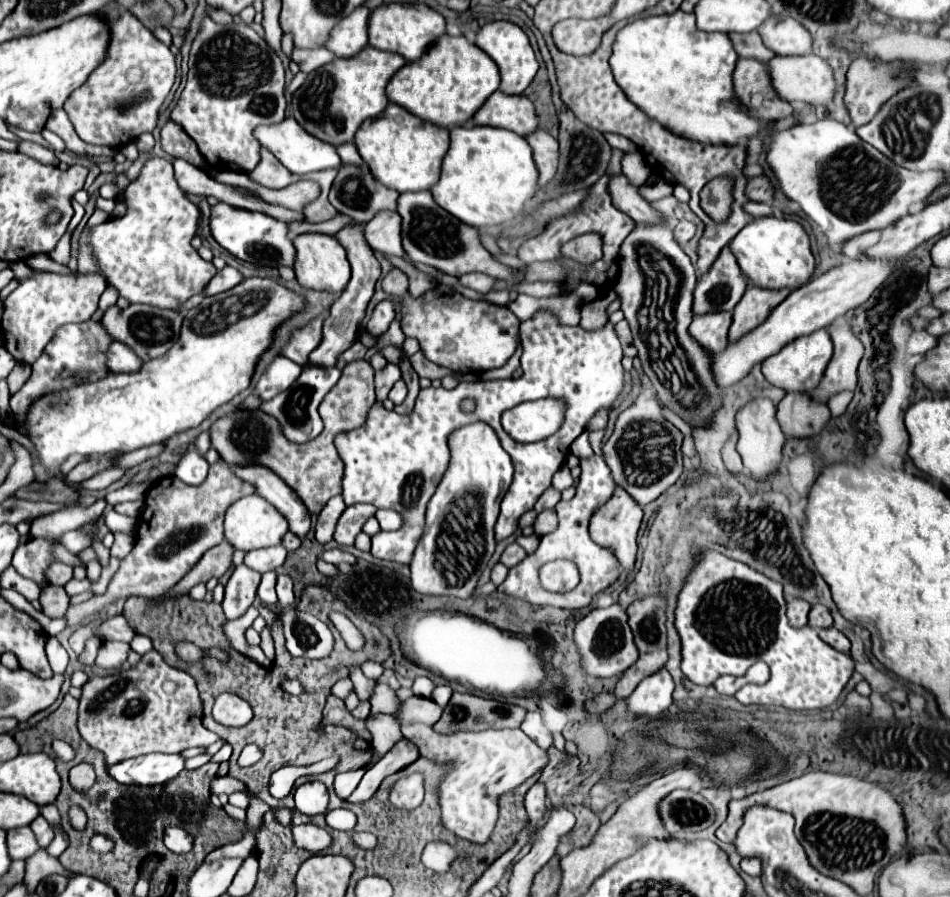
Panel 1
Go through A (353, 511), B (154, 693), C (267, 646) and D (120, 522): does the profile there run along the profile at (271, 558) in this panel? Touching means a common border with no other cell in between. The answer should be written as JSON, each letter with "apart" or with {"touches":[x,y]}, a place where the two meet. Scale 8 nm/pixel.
{"A":"apart","B":"apart","C":"apart","D":"apart"}

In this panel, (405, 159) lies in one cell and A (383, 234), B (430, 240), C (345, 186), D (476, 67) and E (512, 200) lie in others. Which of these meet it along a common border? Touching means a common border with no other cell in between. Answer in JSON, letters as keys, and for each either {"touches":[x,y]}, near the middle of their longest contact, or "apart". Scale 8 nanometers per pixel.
{"A":"apart","B":{"touches":[415,191]},"C":{"touches":[381,182]},"D":{"touches":[418,116]},"E":{"touches":[442,160]}}

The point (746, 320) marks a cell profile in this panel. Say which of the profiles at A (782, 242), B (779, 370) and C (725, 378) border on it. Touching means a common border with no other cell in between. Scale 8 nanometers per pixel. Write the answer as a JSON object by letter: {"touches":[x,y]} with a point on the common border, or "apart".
{"A":{"touches":[769,287]},"B":"apart","C":{"touches":[763,321]}}

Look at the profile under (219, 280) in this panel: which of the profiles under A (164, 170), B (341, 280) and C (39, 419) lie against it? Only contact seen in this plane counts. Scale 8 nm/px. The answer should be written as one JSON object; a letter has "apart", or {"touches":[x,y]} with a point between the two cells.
{"A":{"touches":[209,280]},"B":"apart","C":{"touches":[226,290]}}

